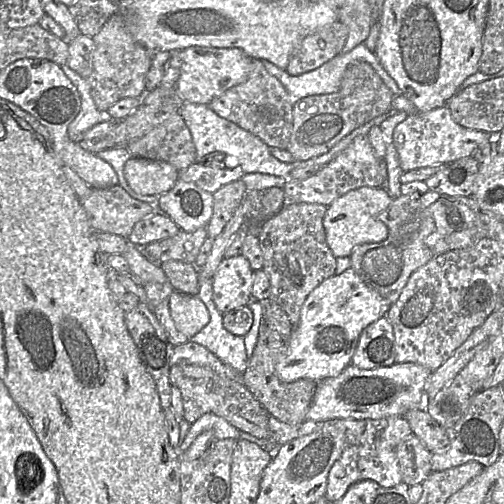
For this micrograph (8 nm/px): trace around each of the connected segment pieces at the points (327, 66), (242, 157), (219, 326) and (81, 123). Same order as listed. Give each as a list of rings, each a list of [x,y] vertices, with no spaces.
[[[361,43],[354,47],[348,53],[338,54],[330,61],[326,62],[319,68],[305,72],[299,75],[290,75],[285,70],[277,67],[273,63],[262,60],[265,69],[268,73],[275,76],[286,89],[289,96],[289,103],[293,106],[300,99],[319,94],[331,94],[337,92],[340,89],[342,78],[347,67],[354,61],[365,61],[369,63],[376,73],[383,80],[385,85],[393,92],[394,95],[399,95],[398,87],[396,82],[388,75],[386,70],[382,67],[375,52],[371,52],[364,43]]]
[[[184,102],[179,113],[191,133],[196,149],[196,161],[206,161],[211,155],[223,156],[233,163],[238,163],[245,174],[262,173],[274,176],[287,176],[293,169],[301,168],[306,163],[306,161],[293,163],[279,161],[271,154],[270,147],[260,138],[218,116],[209,105]]]
[[[200,277],[198,297],[206,305],[210,320],[189,340],[204,346],[224,363],[243,374],[249,360],[244,337],[233,335],[223,326],[223,314],[218,311],[213,301],[212,278]]]
[[[61,66],[65,75],[70,79],[73,85],[77,88],[81,106],[76,118],[70,123],[67,129],[67,134],[72,141],[78,140],[88,129],[98,124],[103,120],[101,113],[90,94],[90,84],[77,72],[70,69],[68,66]]]

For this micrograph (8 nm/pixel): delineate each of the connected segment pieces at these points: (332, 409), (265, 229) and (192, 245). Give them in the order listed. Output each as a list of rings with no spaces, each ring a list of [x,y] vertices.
[[[410,362],[369,370],[349,364],[338,376],[318,382],[306,419],[323,422],[331,419],[404,416],[411,409],[423,408],[424,388],[431,373],[427,368]]]
[[[293,203],[262,223],[257,234],[263,252],[263,270],[270,280],[269,300],[277,303],[287,314],[293,328],[300,319],[300,311],[307,296],[325,279],[335,275],[336,257],[326,242],[323,218],[327,206],[317,203]]]
[[[201,227],[194,232],[180,231],[175,236],[148,244],[142,250],[147,258],[158,263],[169,260],[194,263],[207,238],[207,228]]]

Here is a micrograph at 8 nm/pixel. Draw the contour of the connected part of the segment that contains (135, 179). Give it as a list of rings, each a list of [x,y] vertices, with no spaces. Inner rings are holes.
[[[131,158],[124,166],[131,195],[160,196],[174,186],[178,173],[168,162],[145,158]]]

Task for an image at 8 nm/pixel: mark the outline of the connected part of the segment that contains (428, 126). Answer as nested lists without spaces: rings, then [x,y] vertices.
[[[447,105],[425,112],[414,112],[400,122],[393,133],[400,167],[403,172],[436,164],[448,164],[470,156],[481,144],[489,140],[491,134],[465,128],[456,123]]]

